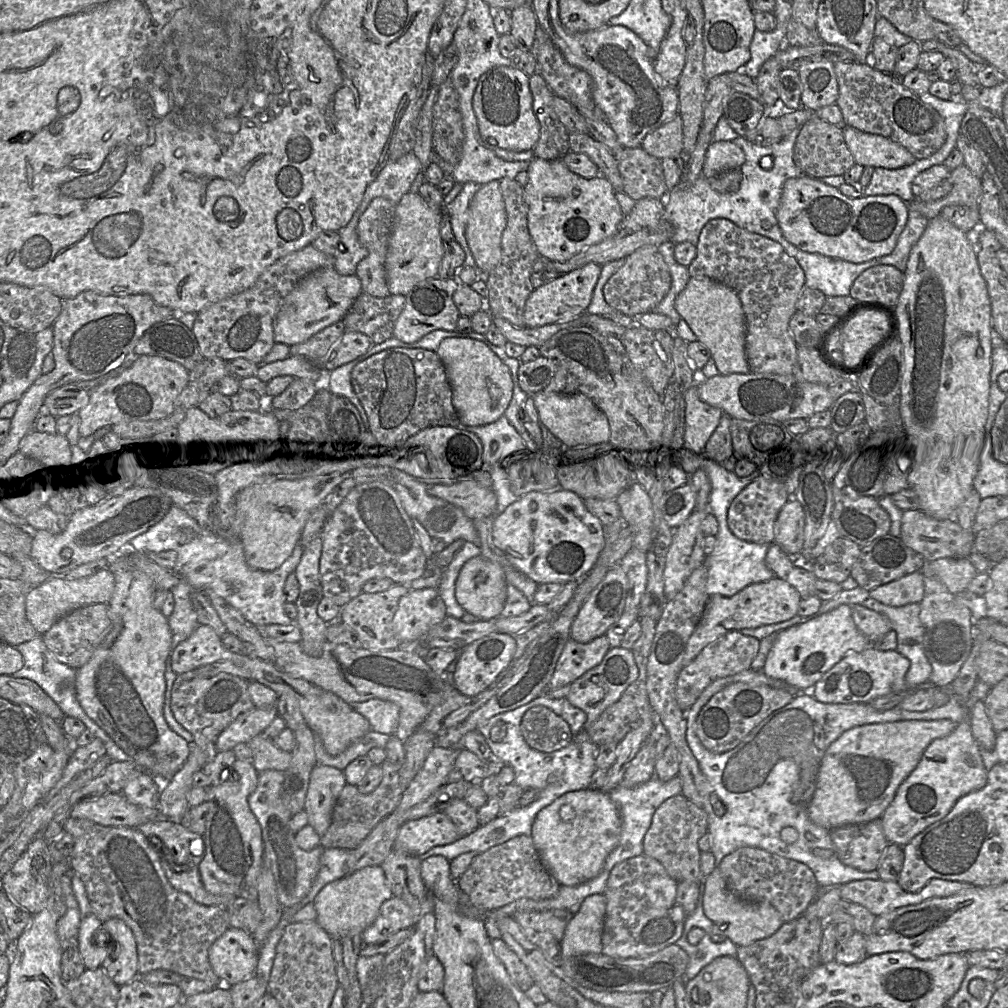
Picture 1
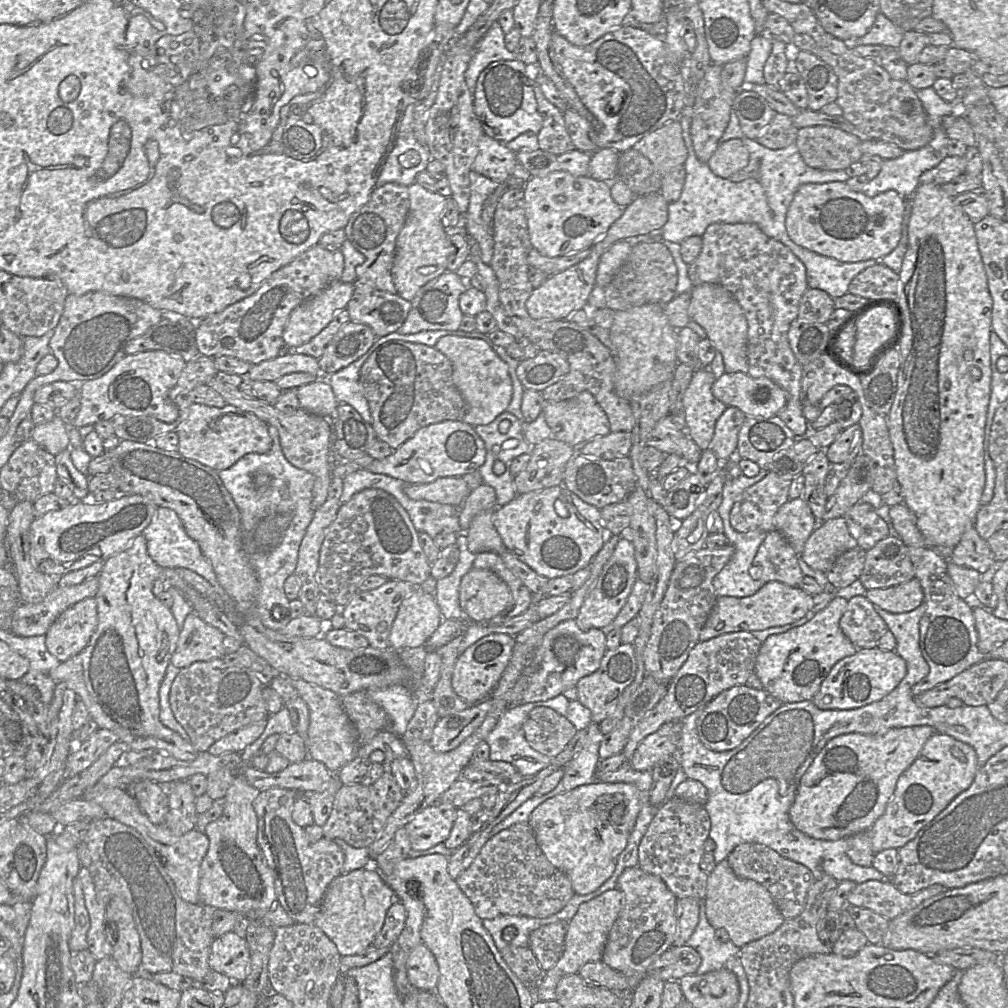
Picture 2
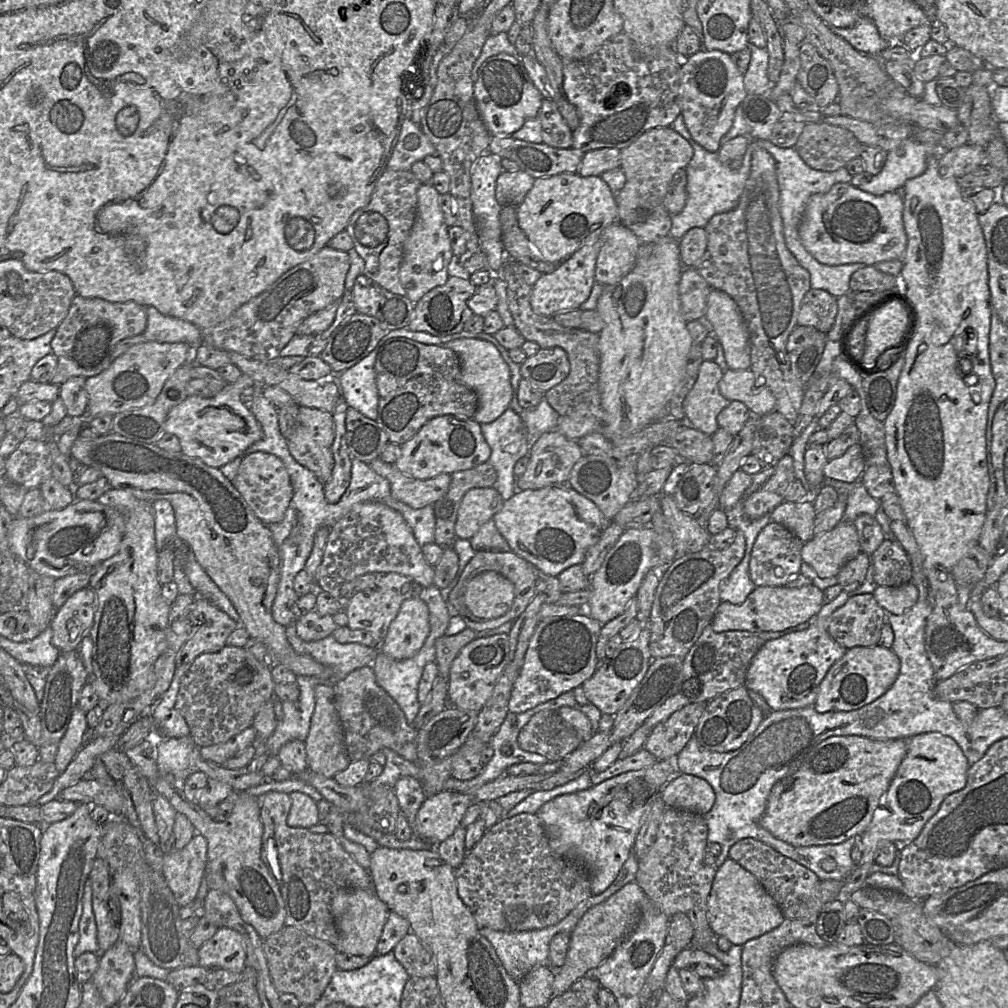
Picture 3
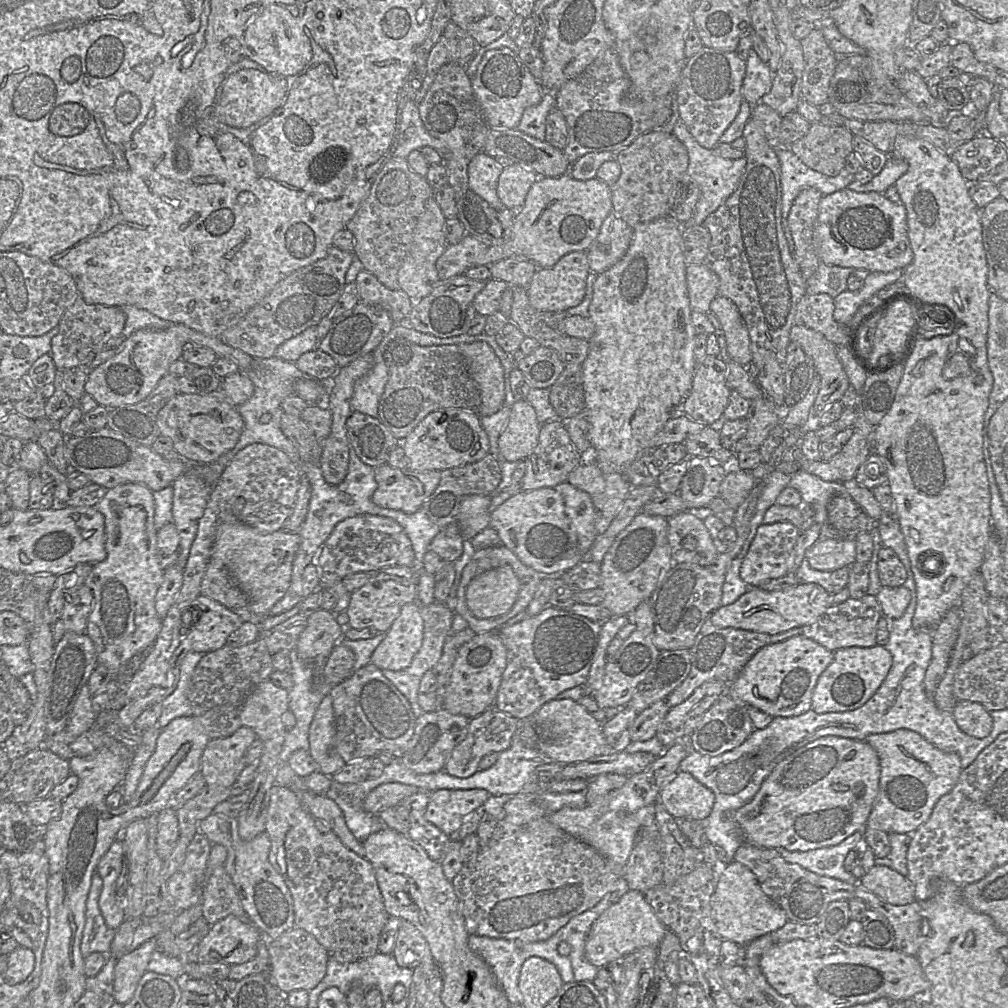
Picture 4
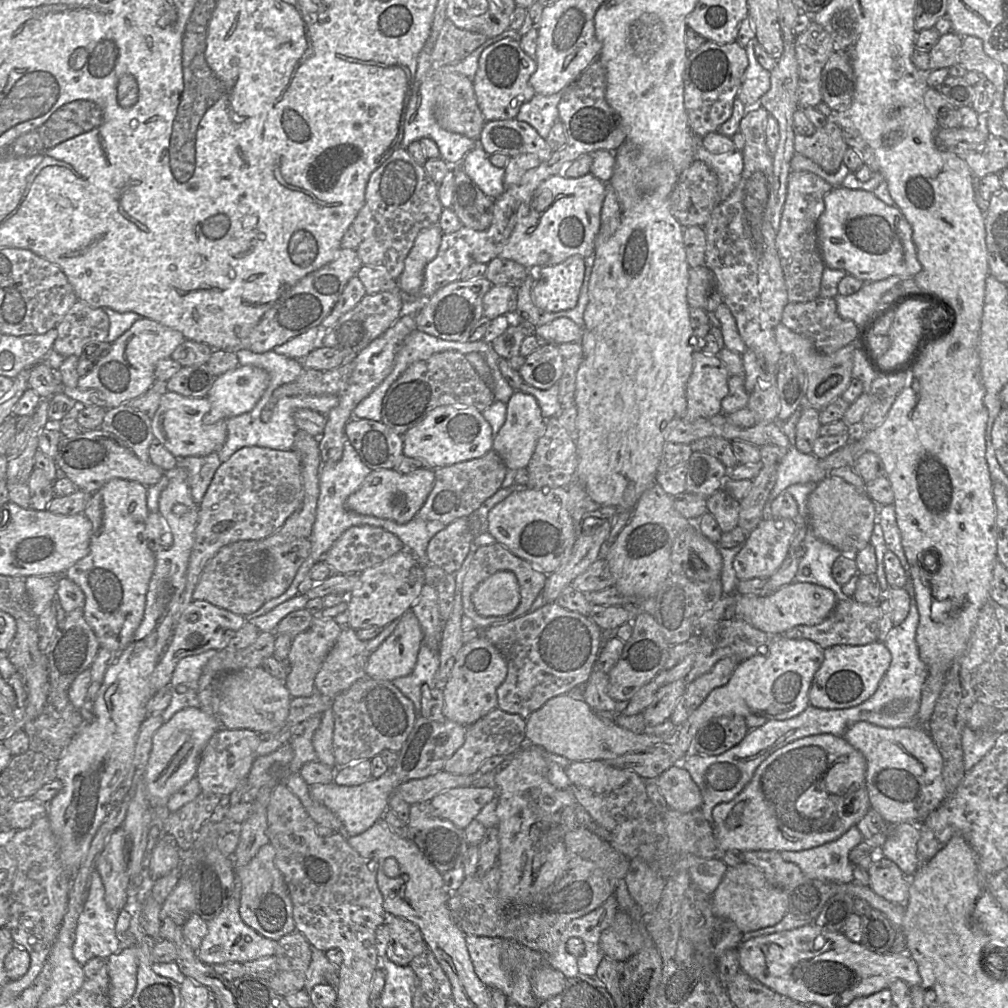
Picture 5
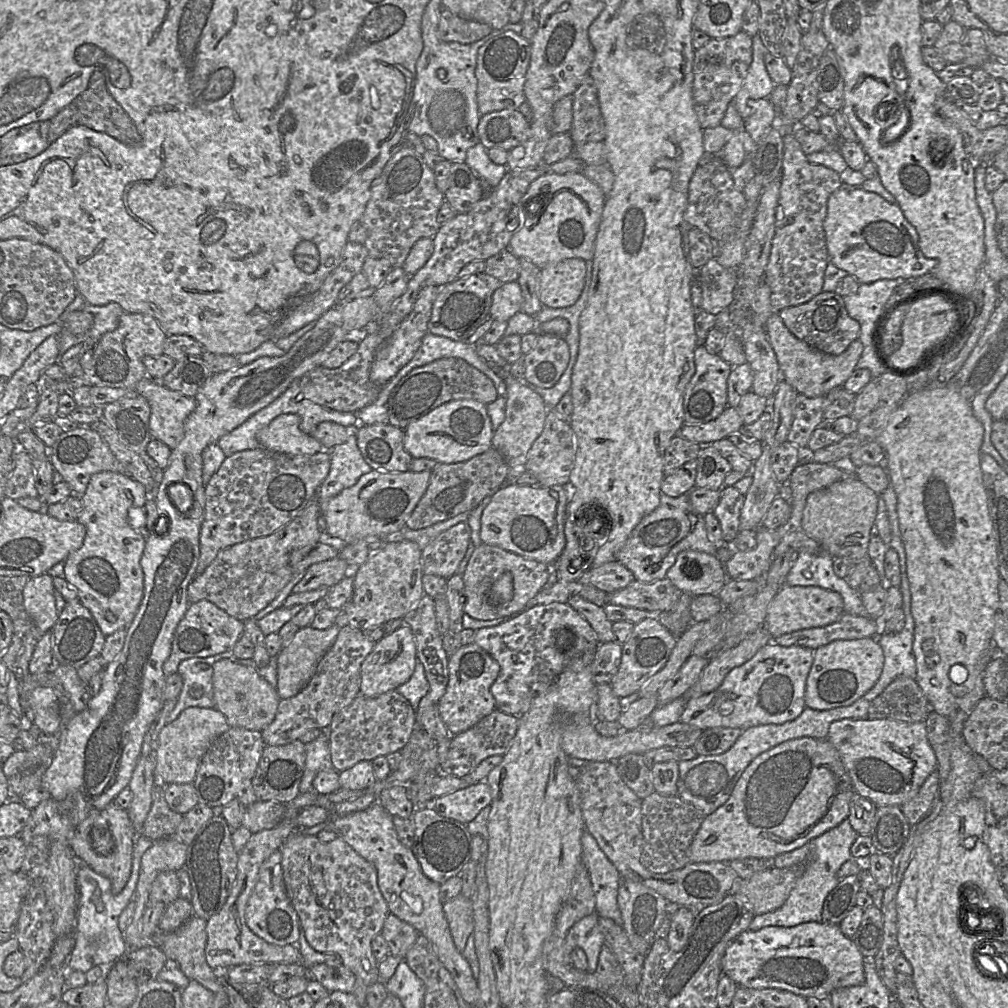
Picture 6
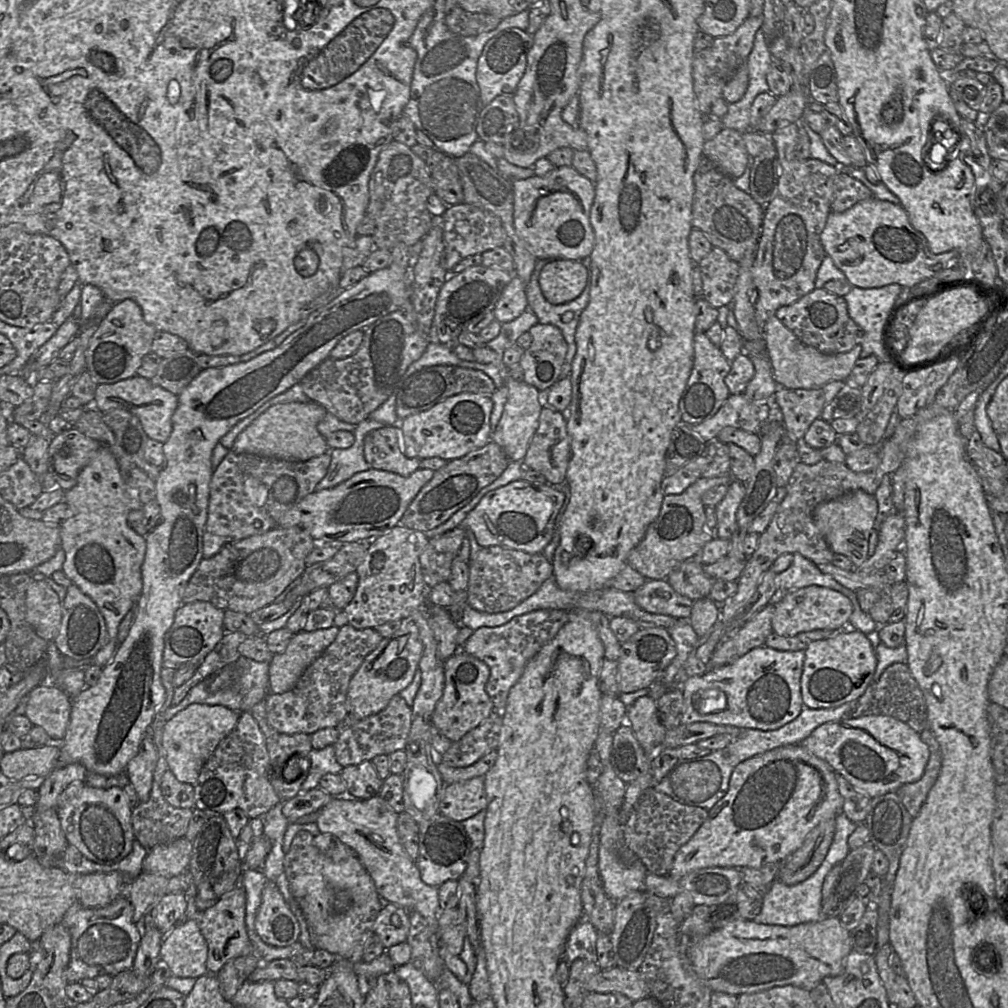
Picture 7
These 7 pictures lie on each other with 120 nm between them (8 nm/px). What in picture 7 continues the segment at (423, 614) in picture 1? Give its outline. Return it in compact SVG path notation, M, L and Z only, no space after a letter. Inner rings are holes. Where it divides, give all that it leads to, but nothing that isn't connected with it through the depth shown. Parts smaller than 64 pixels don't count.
M407 620L389 638L383 638L369 653L350 680L347 692L347 715L364 719L382 711L390 699L405 689L413 679L422 655L423 645L413 621Z

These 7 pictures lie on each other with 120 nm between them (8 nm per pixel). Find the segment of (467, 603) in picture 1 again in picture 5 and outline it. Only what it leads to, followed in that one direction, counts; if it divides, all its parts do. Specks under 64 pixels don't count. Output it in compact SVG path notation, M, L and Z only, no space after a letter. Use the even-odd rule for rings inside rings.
M498 571L481 582L471 596L476 612L483 617L512 613L520 601L519 584L511 571Z

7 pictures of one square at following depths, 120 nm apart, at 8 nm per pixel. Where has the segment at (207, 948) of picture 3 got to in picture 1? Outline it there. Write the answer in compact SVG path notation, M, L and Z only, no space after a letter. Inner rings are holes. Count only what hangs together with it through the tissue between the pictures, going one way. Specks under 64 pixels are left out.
M229 928L211 945L208 960L222 984L230 987L255 974L258 949L252 934Z

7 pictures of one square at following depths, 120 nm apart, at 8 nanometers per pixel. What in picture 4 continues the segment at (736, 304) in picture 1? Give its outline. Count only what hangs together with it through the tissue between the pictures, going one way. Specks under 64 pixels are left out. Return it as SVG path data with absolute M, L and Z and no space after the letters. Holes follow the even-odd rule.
M716 296L709 311L723 330L730 358L740 365L749 365L752 361L749 334L735 304L726 297Z

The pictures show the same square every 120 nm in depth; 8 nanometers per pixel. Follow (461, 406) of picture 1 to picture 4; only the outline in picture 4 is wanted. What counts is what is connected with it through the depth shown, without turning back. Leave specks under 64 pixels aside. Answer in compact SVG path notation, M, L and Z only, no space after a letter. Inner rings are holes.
M485 342L460 344L470 376L477 383L481 394L479 416L498 412L505 401L504 369L493 349Z

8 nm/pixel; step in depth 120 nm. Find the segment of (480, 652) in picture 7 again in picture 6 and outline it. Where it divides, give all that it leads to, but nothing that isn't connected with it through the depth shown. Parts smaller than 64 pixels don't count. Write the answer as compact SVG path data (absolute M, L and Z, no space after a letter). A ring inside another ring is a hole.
M552 602L526 608L497 626L476 630L474 644L490 654L500 666L499 674L490 687L496 709L520 716L527 712L535 696L545 692L555 682L570 661L585 652L596 652L600 641L588 621L568 603Z

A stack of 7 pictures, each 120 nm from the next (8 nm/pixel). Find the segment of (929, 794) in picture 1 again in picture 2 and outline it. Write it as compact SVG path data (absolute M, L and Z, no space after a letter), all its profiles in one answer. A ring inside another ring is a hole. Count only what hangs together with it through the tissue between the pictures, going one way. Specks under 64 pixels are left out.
M934 733L926 741L915 761L900 775L884 813L870 827L873 851L878 853L890 848L899 849L914 839L955 797L970 787L978 769L977 754L971 745L947 734Z

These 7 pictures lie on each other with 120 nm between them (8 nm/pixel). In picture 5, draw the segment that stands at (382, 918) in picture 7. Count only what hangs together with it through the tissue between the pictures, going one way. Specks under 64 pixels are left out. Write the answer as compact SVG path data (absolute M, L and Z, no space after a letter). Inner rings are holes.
M388 917L385 924L390 936L386 958L392 963L409 966L416 956L428 949L415 924L398 917Z

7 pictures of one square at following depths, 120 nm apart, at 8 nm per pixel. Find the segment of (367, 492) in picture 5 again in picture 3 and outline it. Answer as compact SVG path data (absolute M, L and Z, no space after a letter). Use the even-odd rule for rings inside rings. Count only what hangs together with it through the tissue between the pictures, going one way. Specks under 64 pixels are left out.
M379 458L370 462L369 466L389 481L394 499L414 509L433 505L444 496L451 482L451 475L446 473L431 479L415 479L400 472L394 464L385 463Z

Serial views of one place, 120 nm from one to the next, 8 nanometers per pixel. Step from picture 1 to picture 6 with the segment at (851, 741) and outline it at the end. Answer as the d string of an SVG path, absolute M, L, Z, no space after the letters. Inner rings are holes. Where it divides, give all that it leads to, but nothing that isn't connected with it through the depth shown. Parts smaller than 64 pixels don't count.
M827 739L787 740L754 758L729 799L702 822L689 847L690 863L774 859L848 819L854 794L839 752Z

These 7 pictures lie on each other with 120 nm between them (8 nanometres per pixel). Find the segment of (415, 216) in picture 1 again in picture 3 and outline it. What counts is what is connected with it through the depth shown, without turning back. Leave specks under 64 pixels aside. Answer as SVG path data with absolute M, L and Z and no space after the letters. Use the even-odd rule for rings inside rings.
M421 184L417 190L417 212L415 222L404 242L403 260L399 270L399 280L405 289L405 296L412 302L417 303L427 292L435 287L442 286L447 282L448 266L457 265L454 261L451 244L448 237L448 226L444 221L444 215L439 205L439 192L431 184Z

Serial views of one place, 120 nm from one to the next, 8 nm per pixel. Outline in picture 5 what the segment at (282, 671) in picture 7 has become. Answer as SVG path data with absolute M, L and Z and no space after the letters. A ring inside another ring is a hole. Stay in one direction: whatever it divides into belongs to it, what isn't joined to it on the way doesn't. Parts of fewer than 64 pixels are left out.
M314 616L309 628L293 638L287 658L290 672L284 682L292 698L310 697L313 694L316 674L334 646L340 632L341 627L333 618Z

